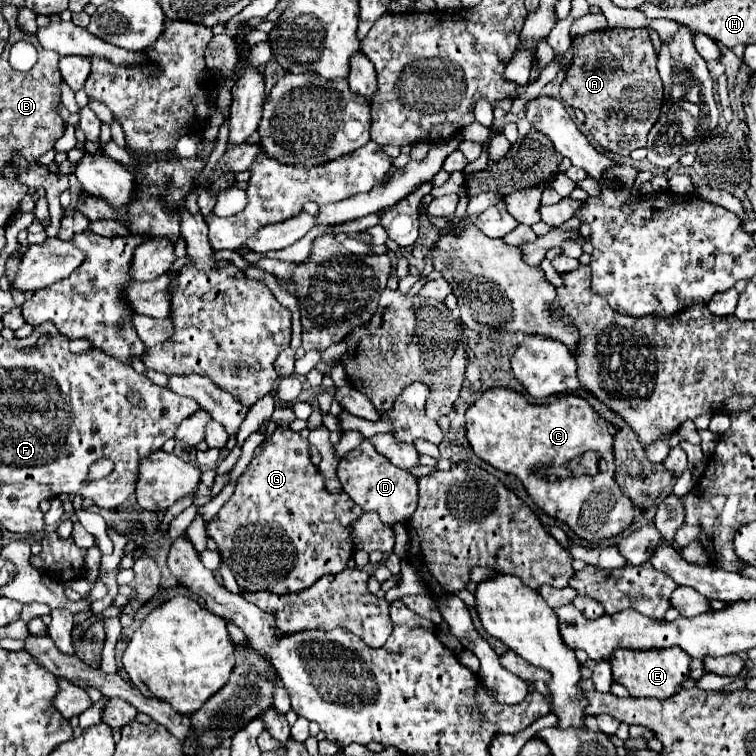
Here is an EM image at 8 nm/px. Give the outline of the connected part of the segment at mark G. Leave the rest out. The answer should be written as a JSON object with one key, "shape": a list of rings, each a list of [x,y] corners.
{"shape":[[[276,427],[276,431],[264,439],[260,455],[252,457],[244,475],[238,479],[230,501],[220,509],[218,515],[208,521],[206,533],[218,545],[222,563],[230,567],[240,589],[244,591],[300,591],[310,587],[326,573],[346,569],[352,557],[352,543],[348,543],[348,527],[362,515],[362,509],[352,503],[346,493],[332,495],[324,489],[318,467],[312,465],[308,455],[308,441],[300,433],[288,427]]]}

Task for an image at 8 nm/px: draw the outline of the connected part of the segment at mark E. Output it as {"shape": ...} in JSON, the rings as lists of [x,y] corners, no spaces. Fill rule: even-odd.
{"shape":[[[678,647],[660,649],[660,651],[626,651],[616,649],[610,655],[614,681],[624,685],[632,697],[654,697],[654,699],[670,699],[680,691],[680,685],[690,675],[692,657]]]}

